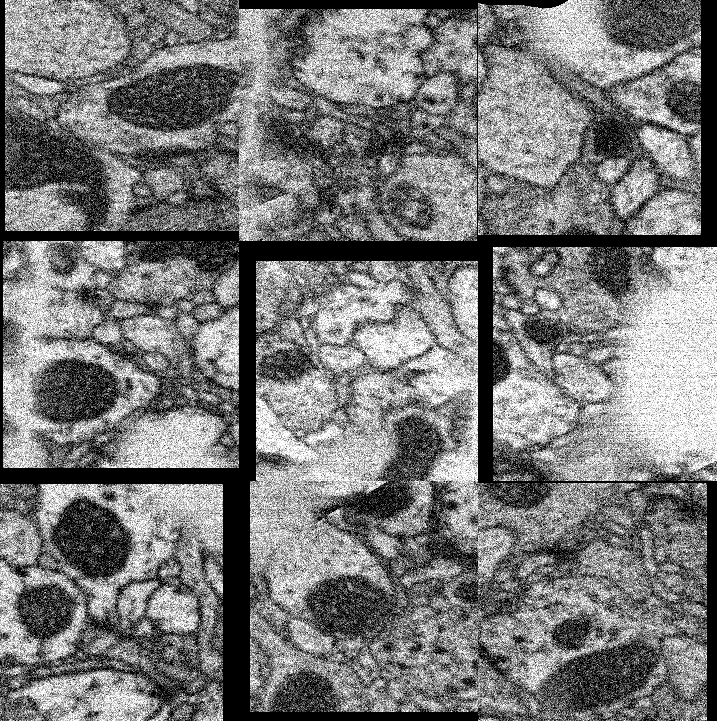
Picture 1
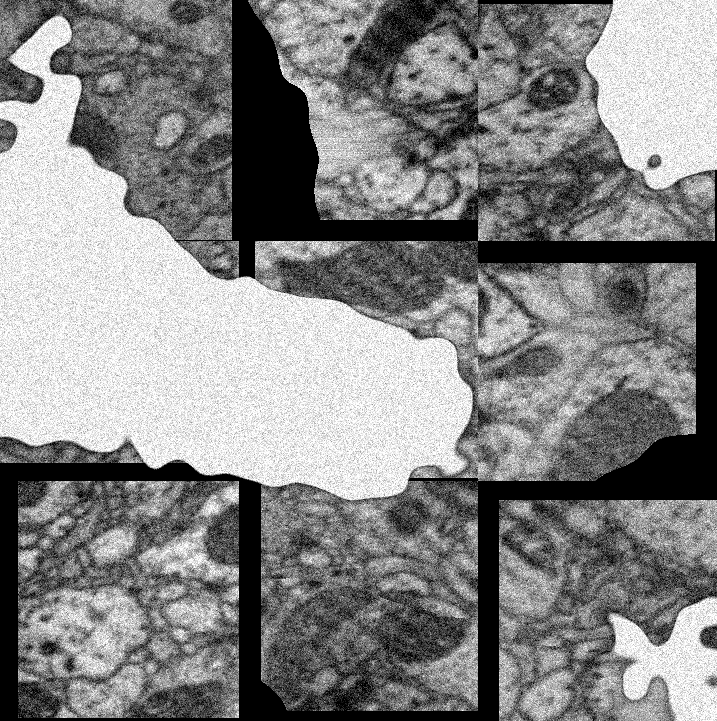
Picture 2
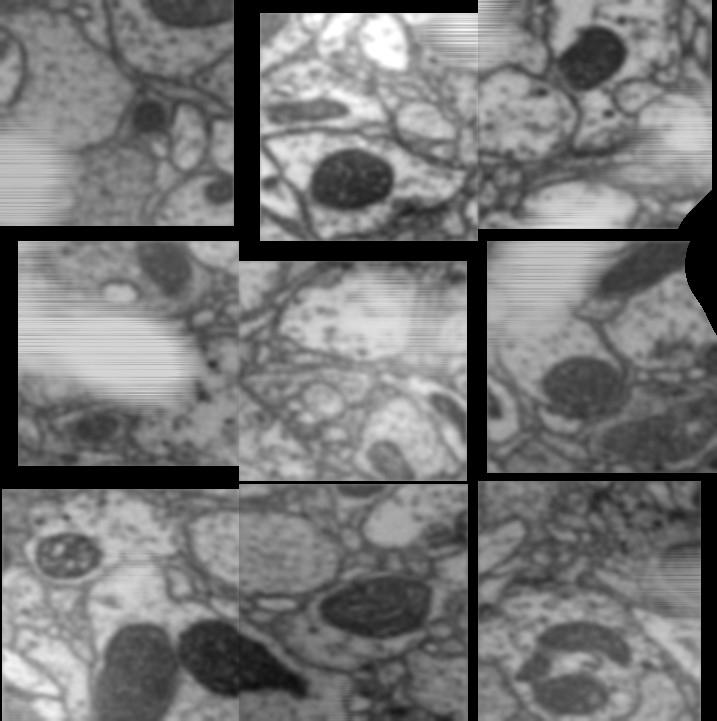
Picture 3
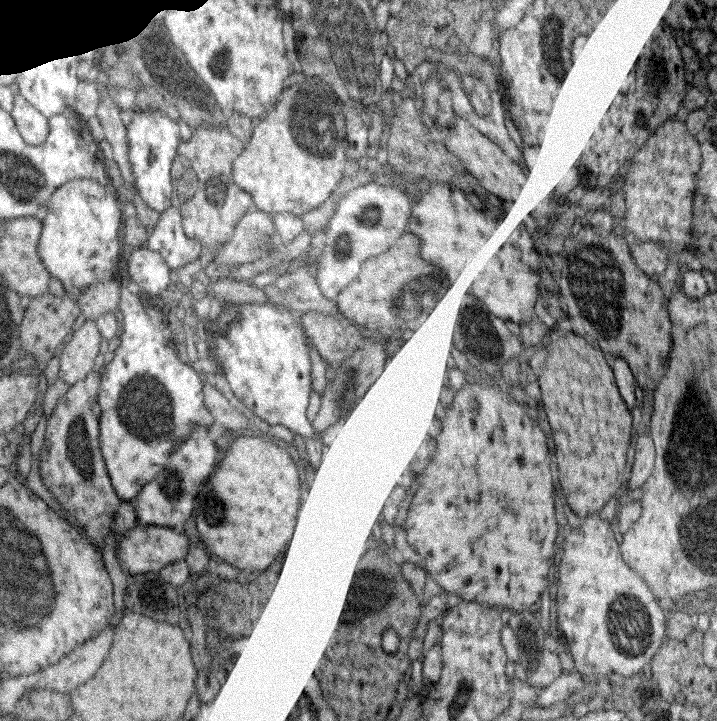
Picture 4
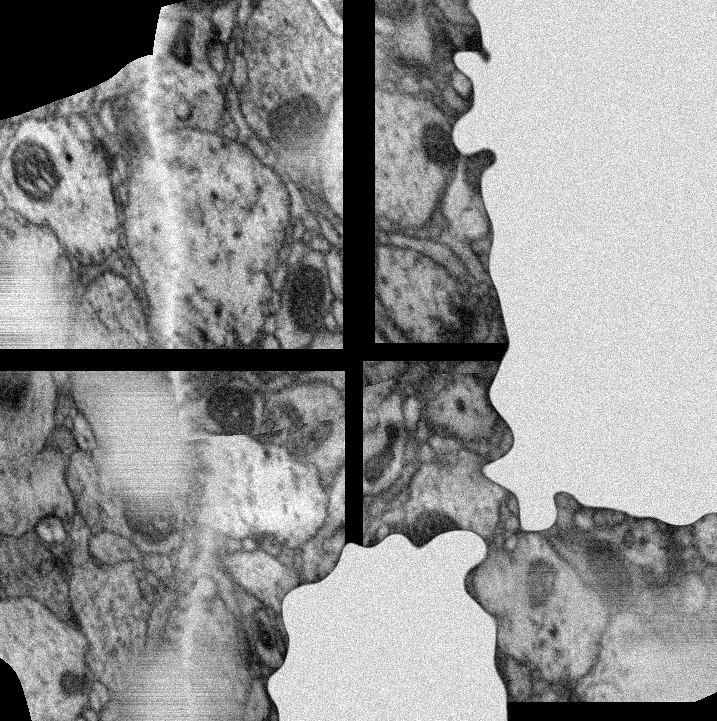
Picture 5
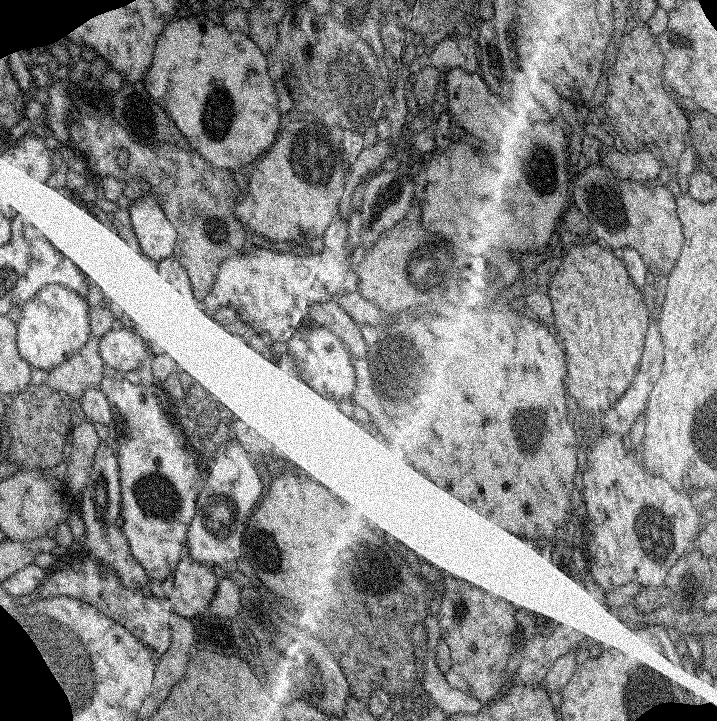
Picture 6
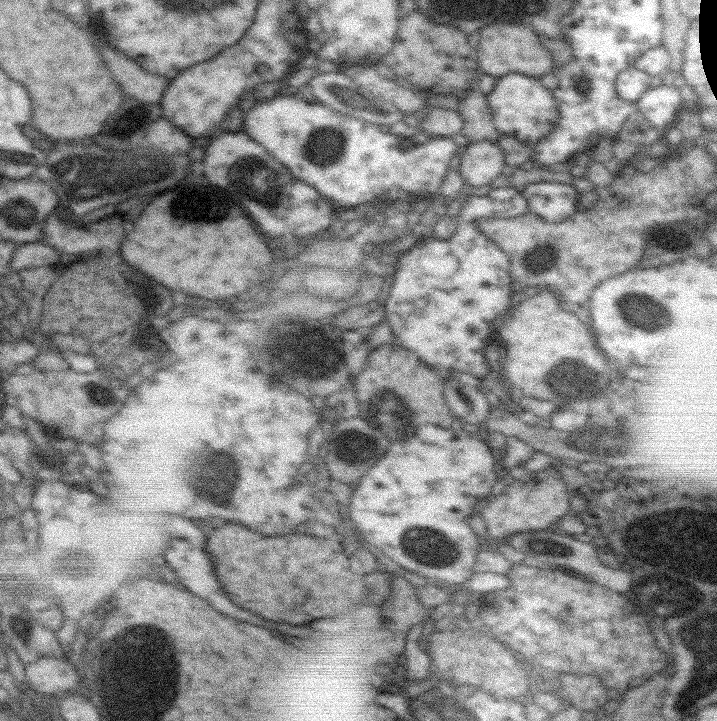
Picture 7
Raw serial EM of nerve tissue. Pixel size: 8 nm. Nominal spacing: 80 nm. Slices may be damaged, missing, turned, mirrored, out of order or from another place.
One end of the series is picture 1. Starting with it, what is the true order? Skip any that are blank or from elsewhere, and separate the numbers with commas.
1, 2, 3, 4, 5, 6, 7

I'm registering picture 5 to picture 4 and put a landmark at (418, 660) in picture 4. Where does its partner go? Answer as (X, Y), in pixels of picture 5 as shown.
(236, 67)

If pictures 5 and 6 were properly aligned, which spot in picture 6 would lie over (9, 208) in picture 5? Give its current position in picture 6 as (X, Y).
(683, 496)

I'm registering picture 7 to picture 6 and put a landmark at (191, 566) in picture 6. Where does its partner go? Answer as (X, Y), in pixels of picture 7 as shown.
(210, 124)

